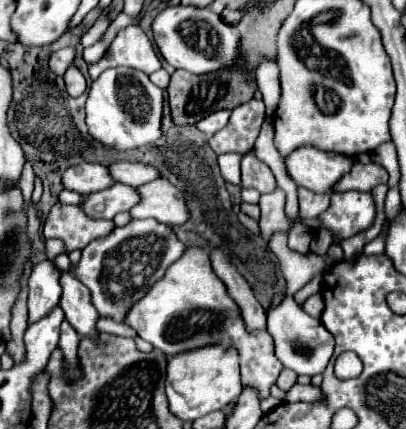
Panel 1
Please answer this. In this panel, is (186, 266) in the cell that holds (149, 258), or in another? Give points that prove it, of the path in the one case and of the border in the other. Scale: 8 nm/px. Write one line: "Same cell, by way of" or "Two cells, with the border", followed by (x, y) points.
Two cells, with the border (127, 323), (127, 315), (130, 313), (131, 307), (134, 307), (136, 302), (146, 297), (150, 288), (160, 278), (163, 278), (166, 270), (172, 264)

